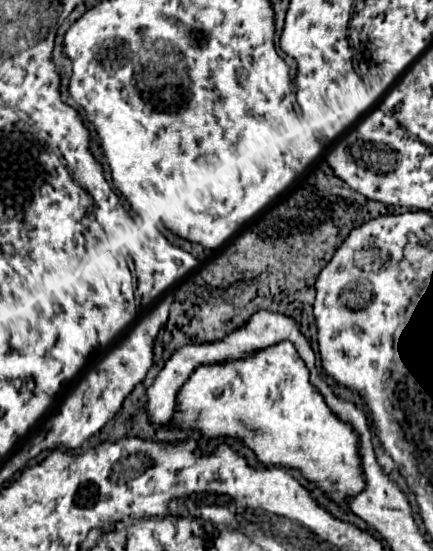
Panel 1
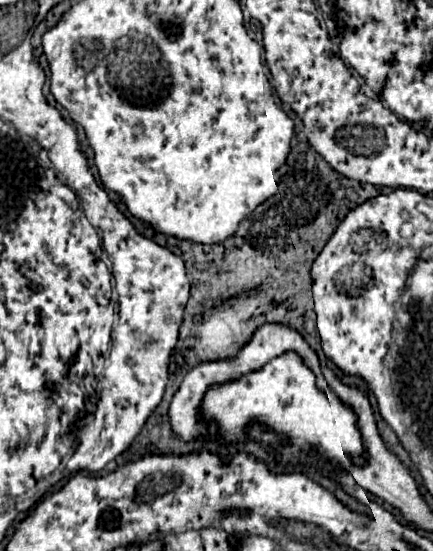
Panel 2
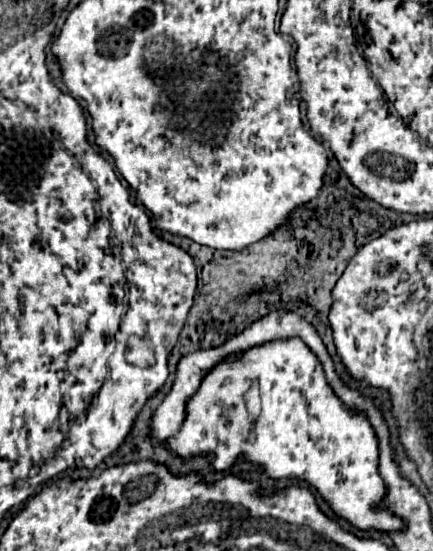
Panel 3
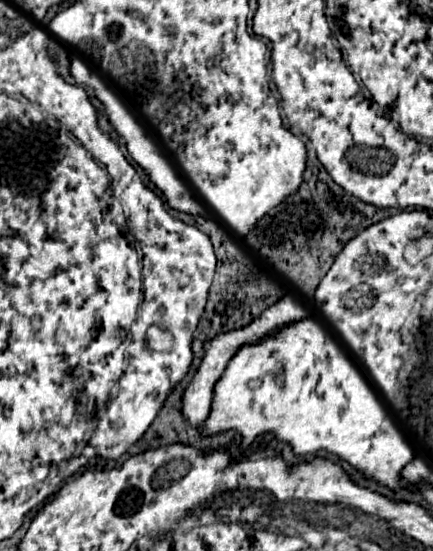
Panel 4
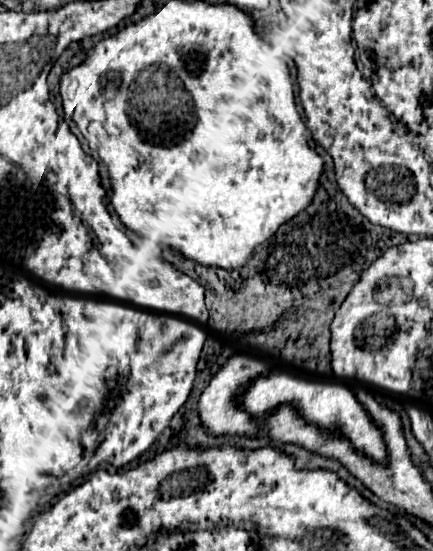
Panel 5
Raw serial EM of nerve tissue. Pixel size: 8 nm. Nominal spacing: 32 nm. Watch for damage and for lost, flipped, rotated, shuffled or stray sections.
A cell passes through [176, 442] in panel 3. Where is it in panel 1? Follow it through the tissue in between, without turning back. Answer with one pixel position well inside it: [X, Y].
[266, 400]

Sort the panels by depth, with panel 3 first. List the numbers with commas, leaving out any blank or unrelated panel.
3, 4, 1, 2, 5

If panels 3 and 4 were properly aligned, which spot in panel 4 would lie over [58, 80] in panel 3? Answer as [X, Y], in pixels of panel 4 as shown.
[60, 72]

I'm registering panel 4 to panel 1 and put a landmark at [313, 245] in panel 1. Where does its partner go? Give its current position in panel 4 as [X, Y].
[310, 256]

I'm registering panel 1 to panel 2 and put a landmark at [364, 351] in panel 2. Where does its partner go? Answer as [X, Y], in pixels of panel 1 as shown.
[361, 371]

